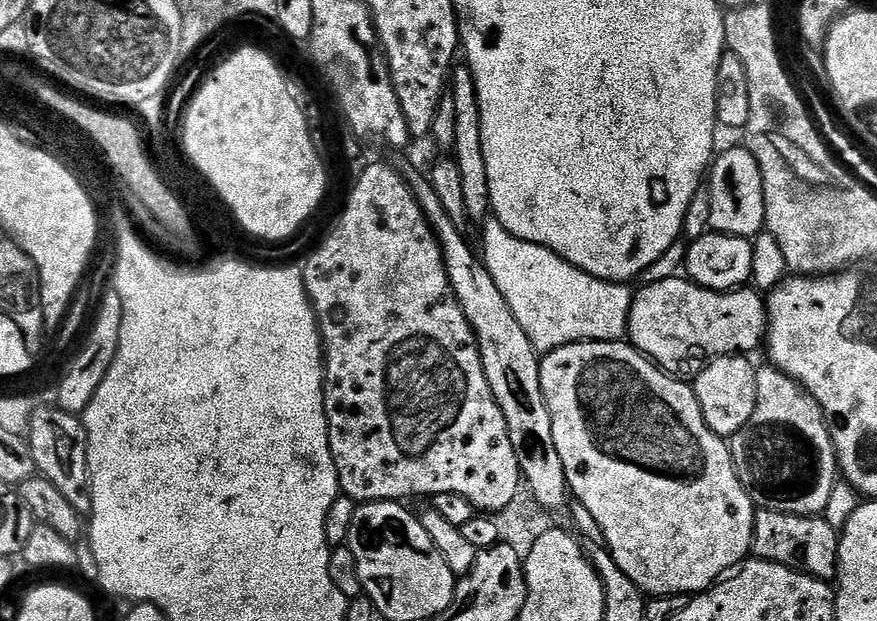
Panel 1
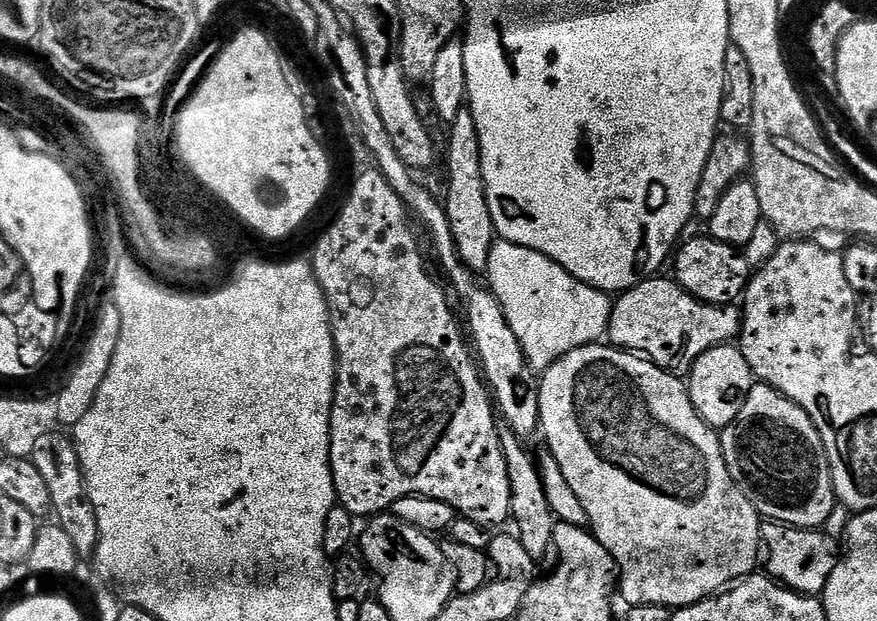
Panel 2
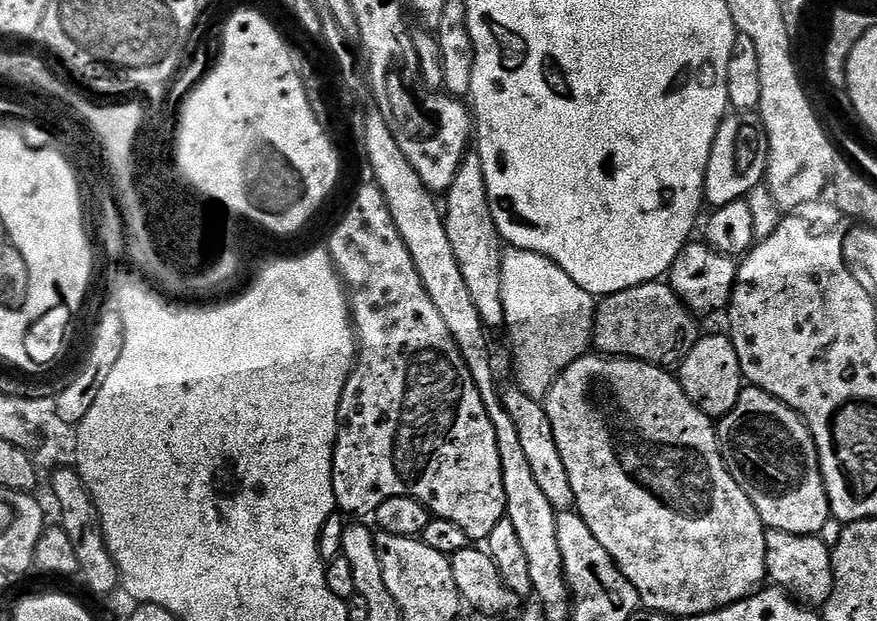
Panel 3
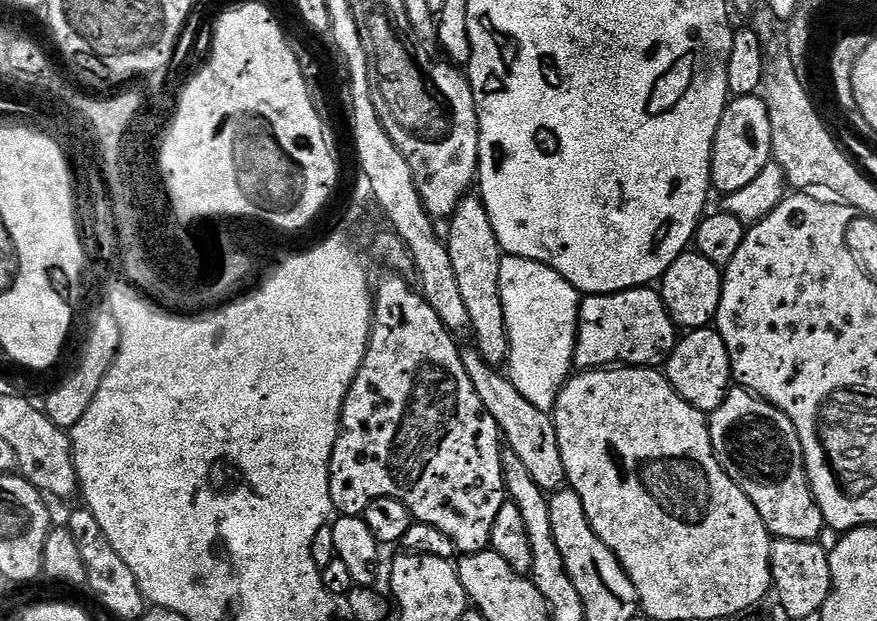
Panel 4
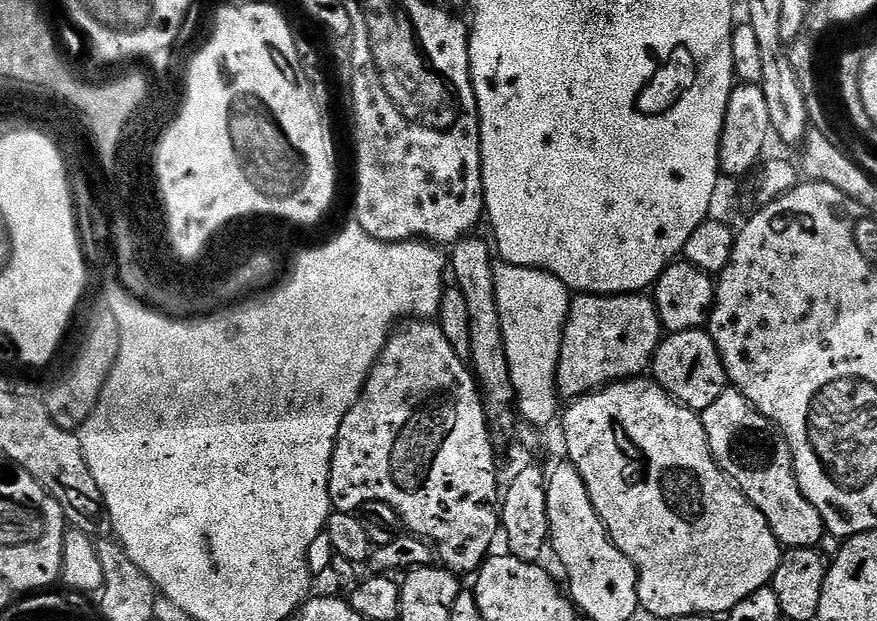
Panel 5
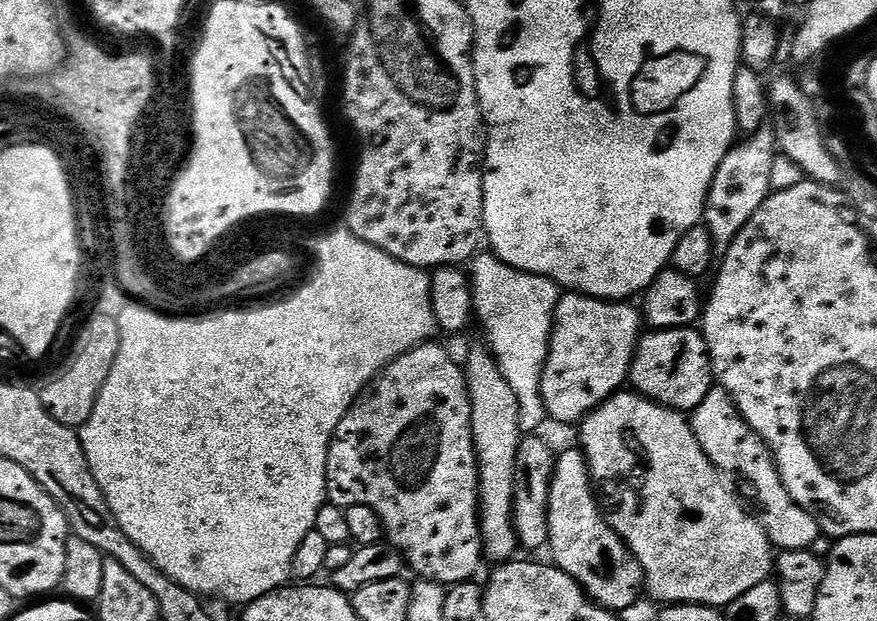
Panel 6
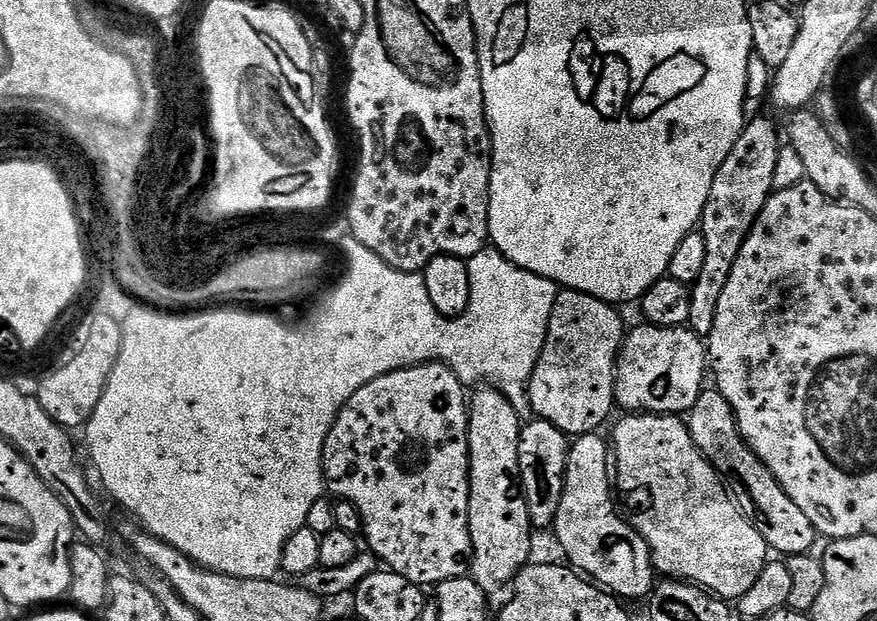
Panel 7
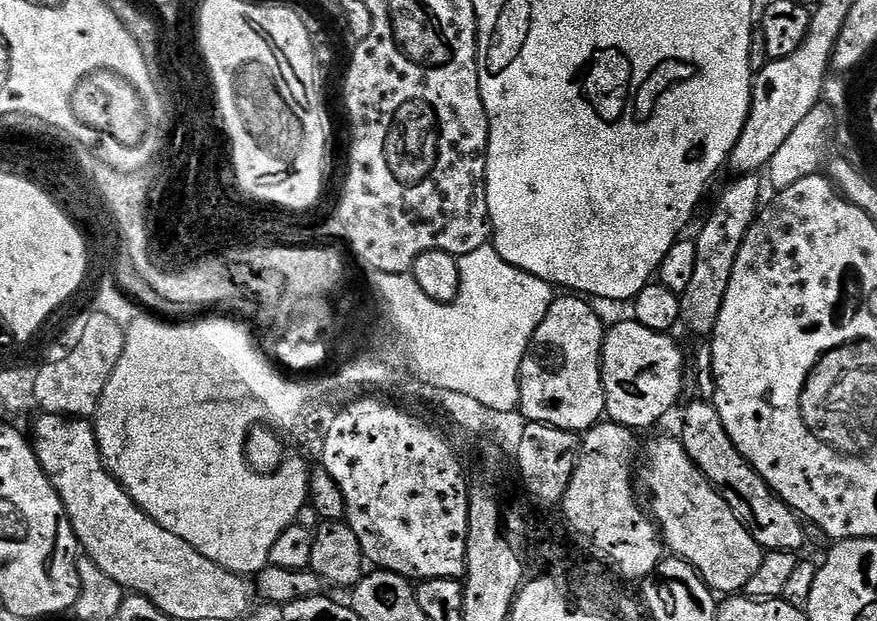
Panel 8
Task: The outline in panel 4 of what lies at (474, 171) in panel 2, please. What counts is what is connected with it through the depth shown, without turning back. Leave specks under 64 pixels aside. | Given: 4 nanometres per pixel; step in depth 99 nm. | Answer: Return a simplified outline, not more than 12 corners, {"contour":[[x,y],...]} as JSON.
{"contour":[[479,195],[447,221],[470,336],[490,365],[508,363],[502,249]]}

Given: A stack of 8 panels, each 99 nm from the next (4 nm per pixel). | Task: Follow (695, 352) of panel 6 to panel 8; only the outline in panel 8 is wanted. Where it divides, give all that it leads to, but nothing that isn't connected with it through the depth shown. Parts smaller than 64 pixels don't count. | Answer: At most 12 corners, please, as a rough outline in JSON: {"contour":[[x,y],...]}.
{"contour":[[628,318],[600,355],[611,423],[658,423],[684,388],[667,332]]}

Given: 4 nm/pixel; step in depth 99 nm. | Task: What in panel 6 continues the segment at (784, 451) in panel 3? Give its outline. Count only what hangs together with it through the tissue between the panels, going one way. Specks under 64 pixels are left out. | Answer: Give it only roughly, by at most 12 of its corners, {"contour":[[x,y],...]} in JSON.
{"contour":[[713,386],[690,413],[698,446],[786,552],[818,522],[790,498],[768,443]]}

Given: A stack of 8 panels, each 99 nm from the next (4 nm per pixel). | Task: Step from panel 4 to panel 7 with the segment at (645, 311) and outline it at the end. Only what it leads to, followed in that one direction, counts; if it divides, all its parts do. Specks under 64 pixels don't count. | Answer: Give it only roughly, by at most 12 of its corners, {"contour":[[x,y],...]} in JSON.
{"contour":[[556,293],[528,380],[533,413],[569,437],[614,409],[626,335],[613,305]]}

